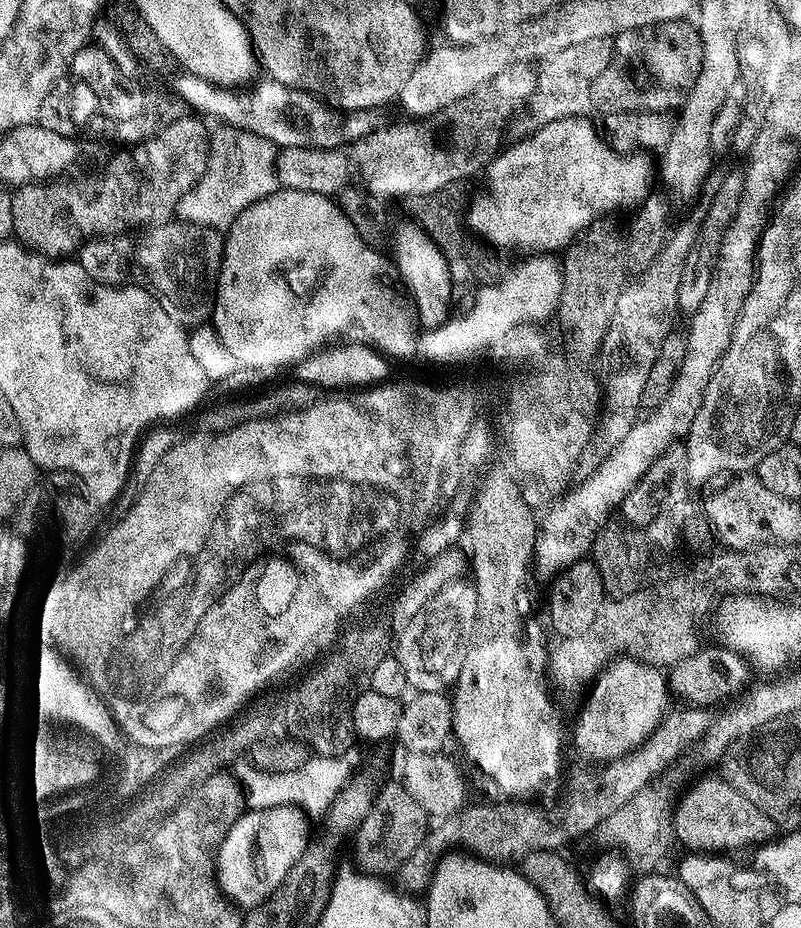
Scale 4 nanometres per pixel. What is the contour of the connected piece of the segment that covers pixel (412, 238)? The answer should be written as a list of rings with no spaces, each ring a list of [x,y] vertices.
[[[415,222],[400,224],[396,228],[396,233],[392,236],[392,252],[396,255],[394,259],[394,268],[410,297],[411,307],[414,309],[415,319],[418,321],[421,329],[433,329],[441,327],[450,318],[450,309],[448,303],[452,300],[452,291],[454,285],[452,282],[452,269],[450,267],[449,257],[444,257],[444,252],[439,248],[437,241],[433,237],[424,233],[424,229]]]

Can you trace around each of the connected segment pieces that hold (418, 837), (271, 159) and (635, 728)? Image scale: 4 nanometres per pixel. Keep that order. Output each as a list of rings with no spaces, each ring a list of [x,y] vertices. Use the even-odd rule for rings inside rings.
[[[384,782],[376,794],[372,809],[359,828],[355,829],[355,867],[373,878],[387,877],[387,872],[395,873],[410,858],[410,854],[418,850],[429,828],[428,813],[422,810],[422,806],[418,806],[418,802],[414,802],[414,798],[410,798],[403,783]]]
[[[233,131],[232,140],[240,144],[229,154],[228,160],[218,150],[212,150],[208,158],[208,168],[202,174],[200,181],[193,185],[188,192],[176,203],[175,215],[184,219],[185,225],[198,228],[214,228],[227,230],[232,223],[240,217],[240,212],[249,208],[254,202],[272,195],[277,191],[276,183],[276,158],[278,148],[262,137],[250,136],[247,132]],[[244,152],[249,152],[248,160],[252,168],[244,165]]]
[[[617,658],[596,677],[591,685],[592,697],[584,704],[580,717],[576,720],[576,748],[588,760],[602,760],[611,762],[619,760],[621,756],[629,756],[631,752],[642,747],[650,738],[652,732],[666,715],[669,707],[670,689],[666,676],[659,667],[643,664],[637,660]]]

